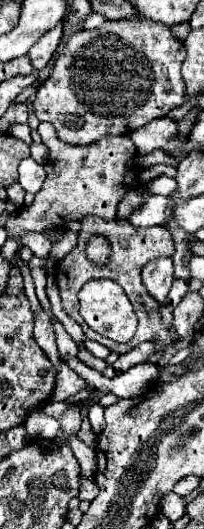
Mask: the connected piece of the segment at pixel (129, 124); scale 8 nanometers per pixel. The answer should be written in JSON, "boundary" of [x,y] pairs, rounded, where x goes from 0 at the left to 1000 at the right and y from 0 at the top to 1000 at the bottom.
{"boundary":[[[686,32],[510,40],[490,51],[402,55],[324,78],[235,149],[186,164],[157,187],[157,210],[196,229],[255,233],[294,267],[333,274],[441,274],[520,255],[627,255],[745,225],[814,221],[824,210],[912,191],[912,161],[882,142],[902,112],[902,81],[794,43],[735,43]]]}

